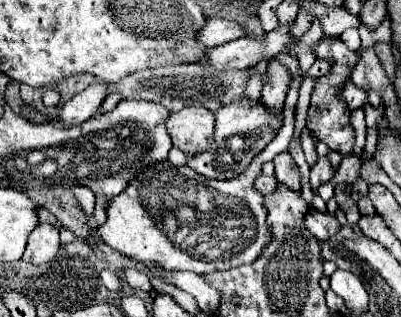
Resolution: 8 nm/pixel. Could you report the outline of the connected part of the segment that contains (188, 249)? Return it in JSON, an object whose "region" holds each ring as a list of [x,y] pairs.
{"region":[[[297,78],[290,84],[281,132],[277,132],[275,140],[249,164],[247,172],[233,180],[209,180],[187,166],[177,168],[169,160],[157,162],[129,180],[119,196],[109,198],[105,206],[107,220],[99,226],[103,242],[141,264],[157,264],[165,270],[191,270],[195,274],[255,262],[271,236],[265,226],[263,196],[253,188],[253,180],[261,174],[263,162],[285,152],[293,138],[301,82],[302,79]]]}

